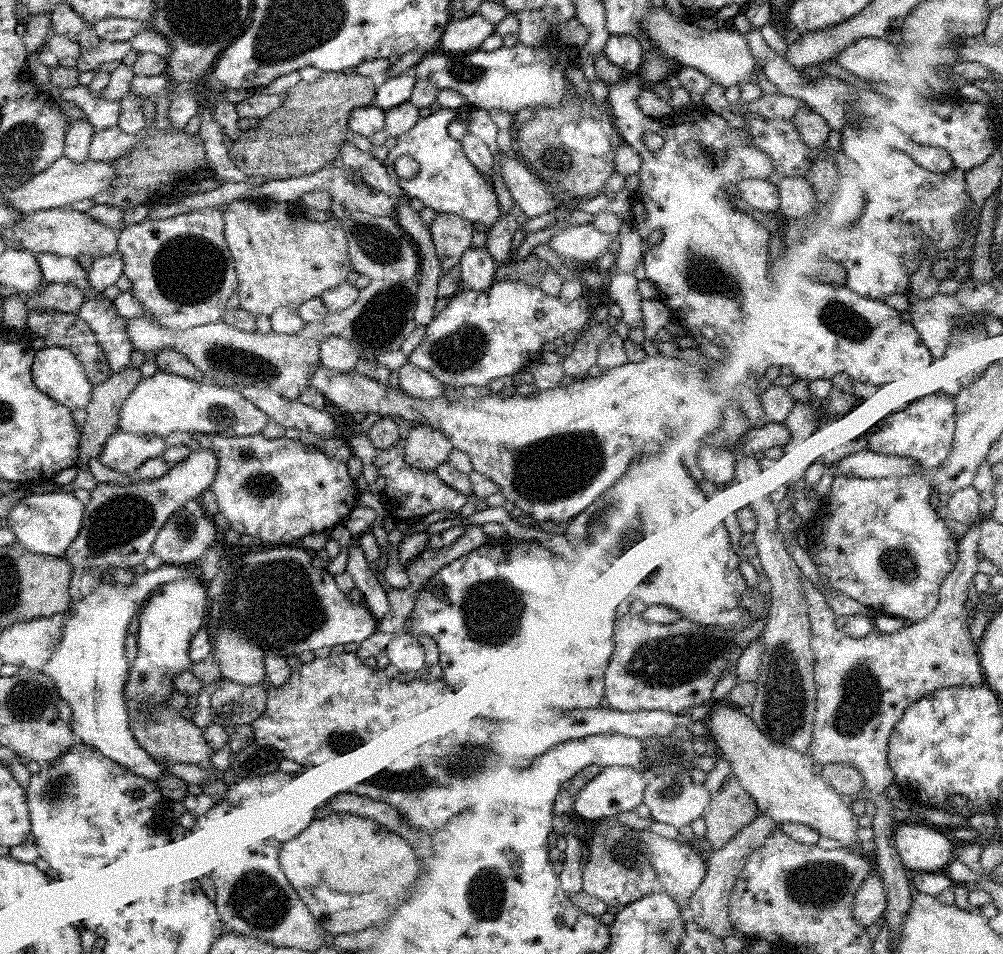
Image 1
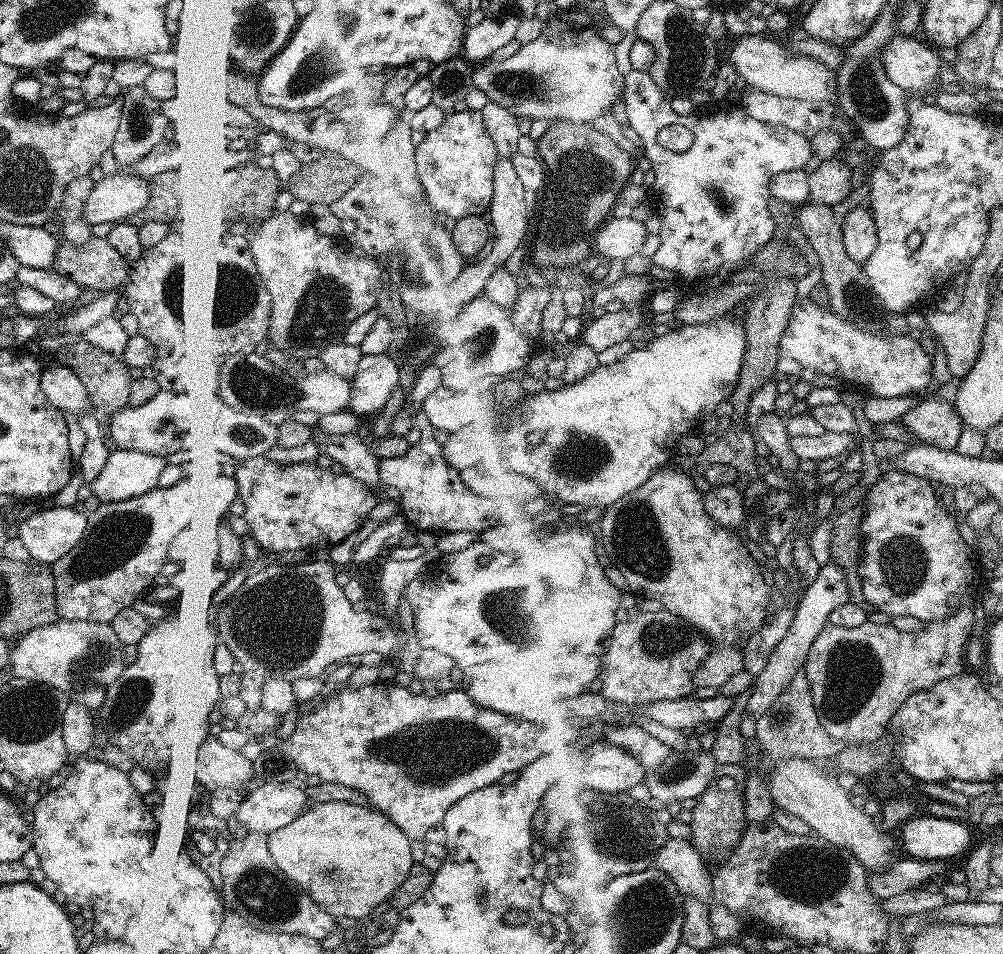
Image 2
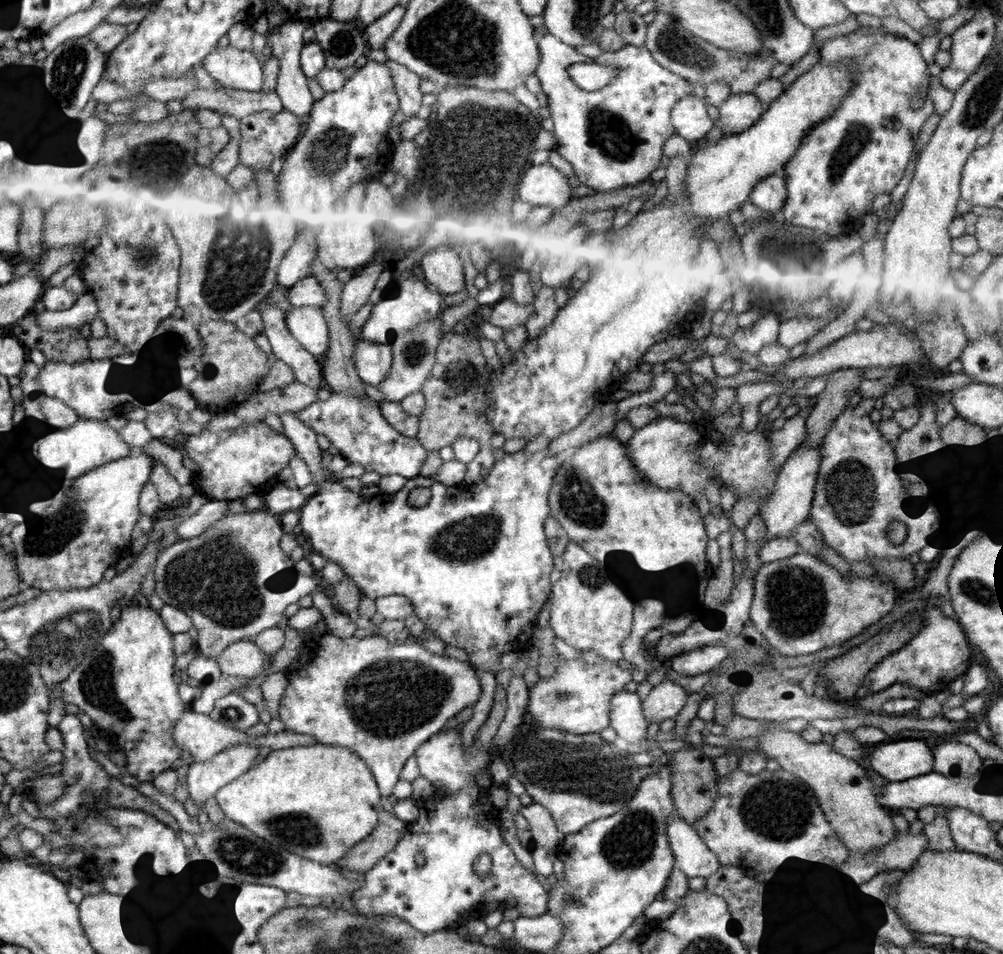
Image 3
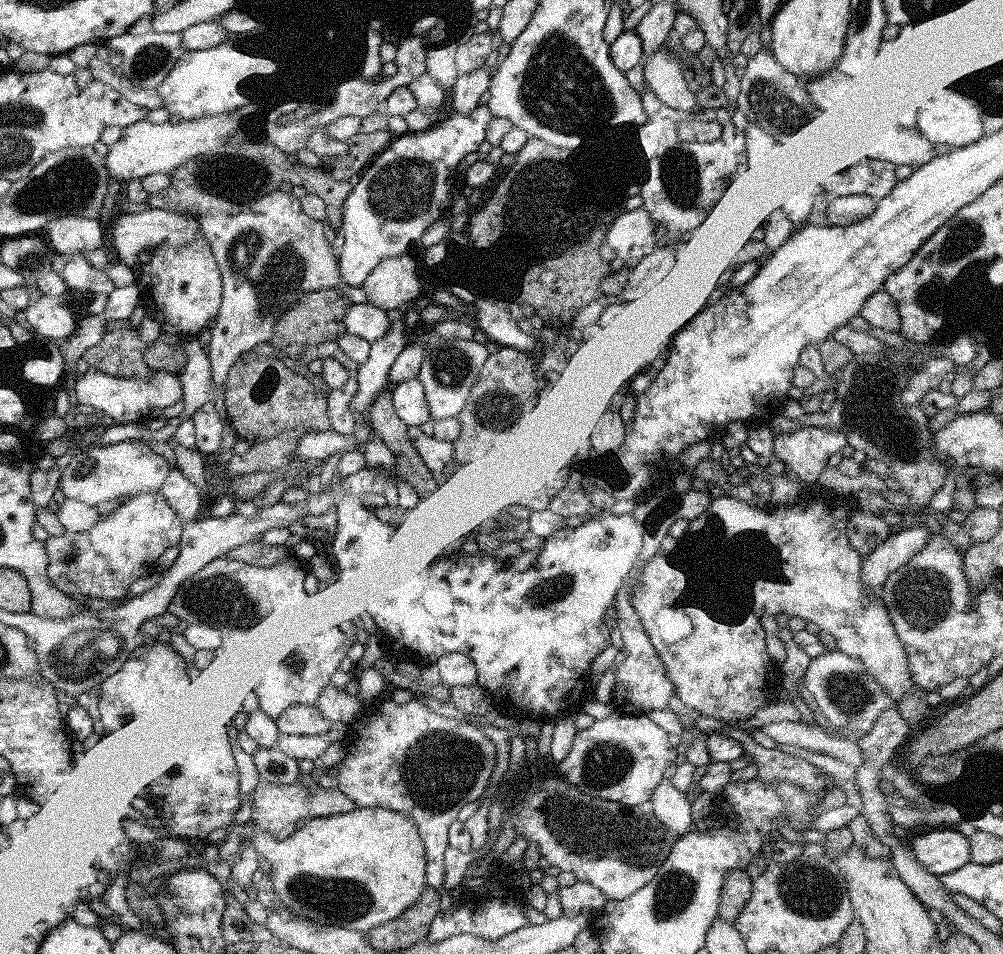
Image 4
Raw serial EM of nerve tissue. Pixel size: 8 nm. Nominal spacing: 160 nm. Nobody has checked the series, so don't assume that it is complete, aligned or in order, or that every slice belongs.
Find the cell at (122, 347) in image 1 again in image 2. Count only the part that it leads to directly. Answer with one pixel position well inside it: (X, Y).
(111, 335)

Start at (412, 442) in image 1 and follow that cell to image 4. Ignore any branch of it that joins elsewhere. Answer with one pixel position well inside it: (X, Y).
(452, 366)

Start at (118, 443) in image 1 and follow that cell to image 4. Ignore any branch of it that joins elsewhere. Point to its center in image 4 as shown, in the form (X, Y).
(130, 468)

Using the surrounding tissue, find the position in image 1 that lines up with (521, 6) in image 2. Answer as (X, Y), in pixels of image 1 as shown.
(497, 4)

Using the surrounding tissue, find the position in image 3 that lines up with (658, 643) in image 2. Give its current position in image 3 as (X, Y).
(600, 589)

